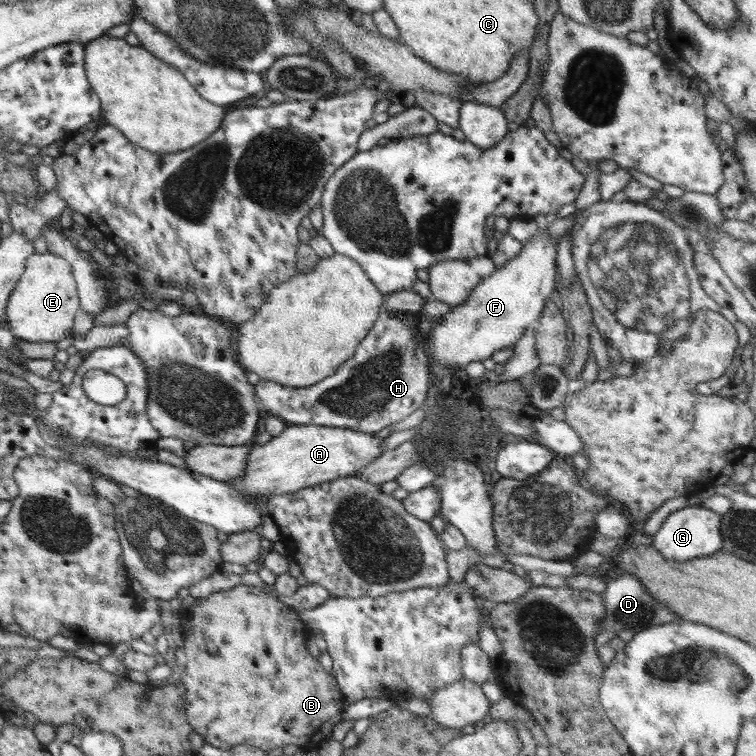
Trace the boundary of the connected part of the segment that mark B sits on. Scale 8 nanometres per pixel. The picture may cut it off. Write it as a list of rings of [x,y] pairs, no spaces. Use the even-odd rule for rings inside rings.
[[[239,585],[212,594],[211,596],[196,599],[190,608],[190,618],[181,622],[182,636],[184,638],[184,652],[188,659],[186,667],[181,669],[181,680],[186,688],[185,716],[196,733],[199,733],[204,742],[216,746],[223,751],[230,750],[236,745],[250,745],[262,749],[262,751],[272,751],[278,747],[285,747],[287,744],[296,744],[300,749],[318,750],[320,745],[330,740],[332,728],[342,720],[344,698],[339,690],[337,680],[329,674],[320,662],[312,657],[306,649],[306,625],[298,617],[298,612],[292,612],[291,608],[285,606],[280,600],[272,596],[269,592],[256,585]]]

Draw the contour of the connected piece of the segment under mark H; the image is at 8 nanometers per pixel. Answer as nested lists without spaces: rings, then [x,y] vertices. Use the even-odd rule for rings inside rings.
[[[381,312],[373,328],[362,339],[352,358],[339,365],[339,369],[316,382],[314,386],[291,387],[274,381],[260,381],[255,386],[255,396],[260,398],[267,412],[294,425],[322,425],[345,429],[354,429],[358,432],[377,433],[382,428],[395,422],[404,420],[412,412],[418,410],[424,403],[427,395],[436,391],[436,374],[430,368],[430,357],[424,351],[422,343],[416,340],[416,332],[404,326],[401,315]]]

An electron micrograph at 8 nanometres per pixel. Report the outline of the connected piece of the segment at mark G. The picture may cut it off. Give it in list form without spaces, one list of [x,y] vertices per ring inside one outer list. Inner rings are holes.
[[[700,506],[681,508],[672,512],[664,520],[660,530],[650,538],[650,544],[665,560],[673,562],[702,559],[714,555],[724,543],[719,530],[721,516],[722,514]]]

